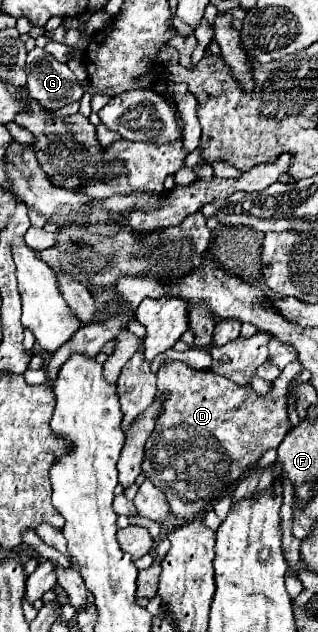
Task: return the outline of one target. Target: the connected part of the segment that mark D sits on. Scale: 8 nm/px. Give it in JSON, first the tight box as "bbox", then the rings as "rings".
{"bbox":[142,361,302,521],"rings":[[[164,361],[156,373],[158,391],[156,399],[162,399],[162,413],[156,417],[154,431],[146,441],[142,473],[146,479],[156,483],[156,487],[166,495],[172,515],[182,521],[194,521],[198,515],[208,511],[216,501],[228,495],[238,481],[250,471],[264,451],[274,449],[282,443],[286,433],[292,429],[288,421],[288,385],[302,371],[302,365],[290,363],[286,371],[272,381],[272,387],[266,395],[256,393],[250,385],[236,385],[224,375],[214,371],[198,371],[188,367],[182,361]]]}

